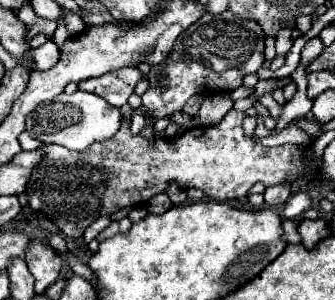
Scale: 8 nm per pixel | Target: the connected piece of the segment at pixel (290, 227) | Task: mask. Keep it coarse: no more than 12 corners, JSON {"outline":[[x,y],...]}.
{"outline":[[298,220],[282,222],[281,239],[287,244],[299,244]]}

